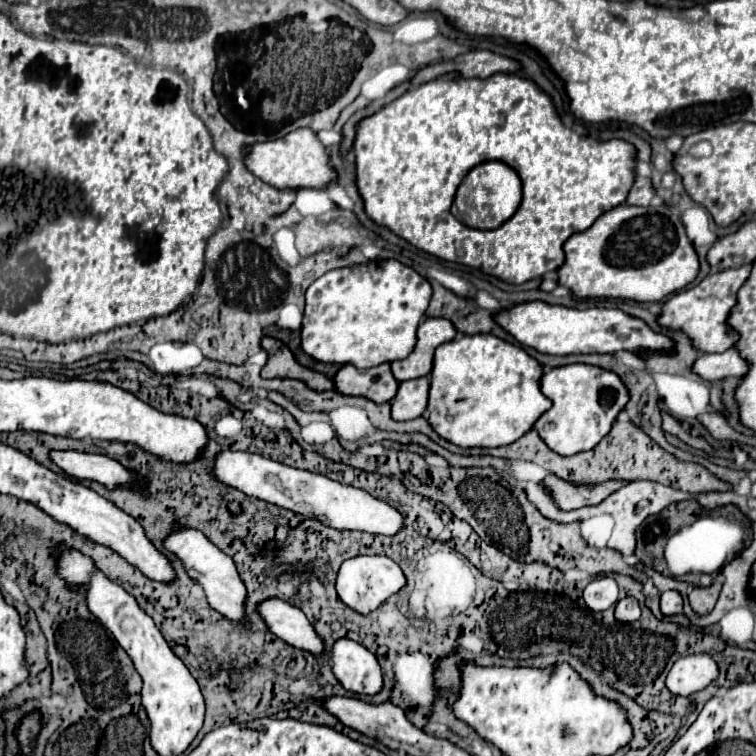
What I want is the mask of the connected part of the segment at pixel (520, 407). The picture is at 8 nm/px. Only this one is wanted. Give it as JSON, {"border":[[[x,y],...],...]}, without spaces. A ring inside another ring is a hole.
{"border":[[[483,333],[459,335],[457,339],[439,345],[435,351],[435,363],[429,375],[429,405],[423,417],[443,439],[459,447],[501,447],[515,443],[519,437],[531,431],[535,421],[553,405],[539,389],[541,375],[543,365],[519,345]]]}

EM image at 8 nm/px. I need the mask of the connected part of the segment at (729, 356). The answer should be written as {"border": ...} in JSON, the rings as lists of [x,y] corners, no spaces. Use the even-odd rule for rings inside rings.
{"border":[[[729,349],[725,353],[703,353],[693,371],[705,381],[721,381],[725,377],[745,377],[749,371],[749,363],[739,355],[737,349]]]}

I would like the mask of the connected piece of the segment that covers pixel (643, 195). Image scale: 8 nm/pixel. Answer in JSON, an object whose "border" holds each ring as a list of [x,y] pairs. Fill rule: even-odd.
{"border":[[[637,177],[625,205],[649,205],[653,197],[655,197],[653,181],[649,177]]]}

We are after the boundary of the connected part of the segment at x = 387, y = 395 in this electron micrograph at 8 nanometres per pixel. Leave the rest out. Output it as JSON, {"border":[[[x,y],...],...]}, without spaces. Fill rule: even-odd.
{"border":[[[389,363],[365,369],[345,365],[335,375],[335,389],[345,395],[363,395],[375,403],[387,403],[397,395],[399,381],[393,377]]]}

